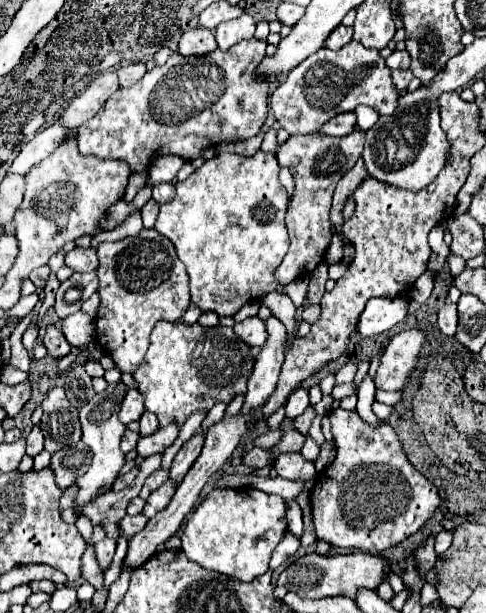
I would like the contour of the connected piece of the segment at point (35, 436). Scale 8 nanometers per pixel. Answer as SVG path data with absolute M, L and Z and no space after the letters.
M33 426L33 430L27 436L27 454L37 456L43 450L43 440L45 440L45 436L39 430L39 426Z

